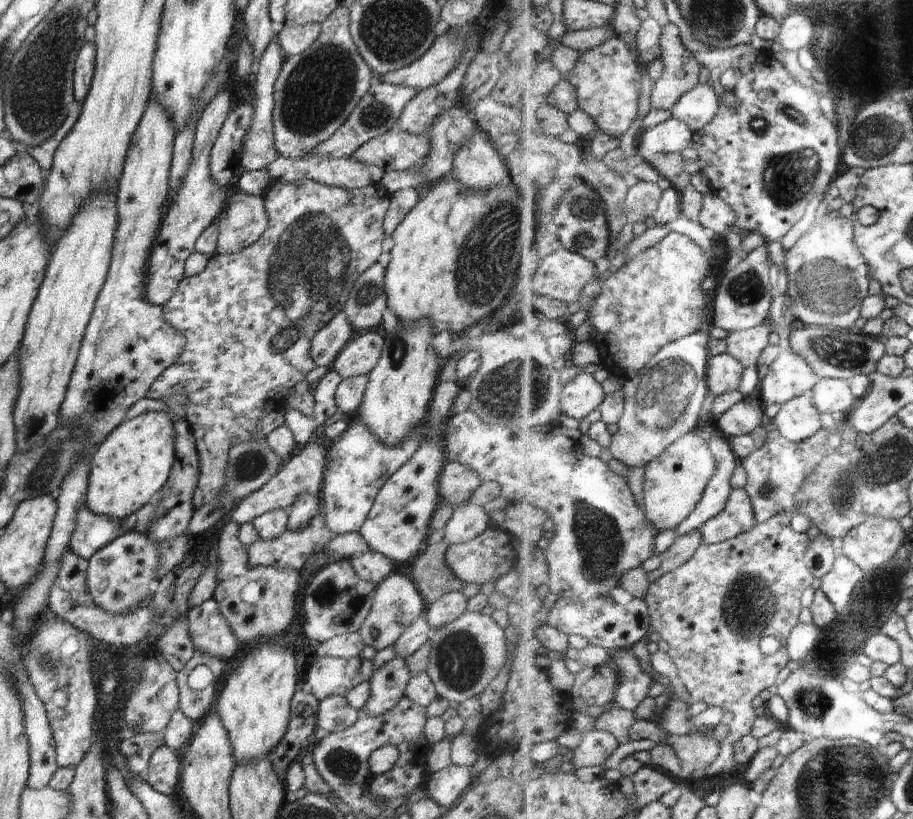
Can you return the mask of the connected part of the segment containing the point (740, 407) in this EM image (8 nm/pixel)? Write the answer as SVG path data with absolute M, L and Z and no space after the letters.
M747 398L723 414L714 424L721 434L733 439L754 432L761 426L763 414L768 416L766 411L762 412L754 398Z

